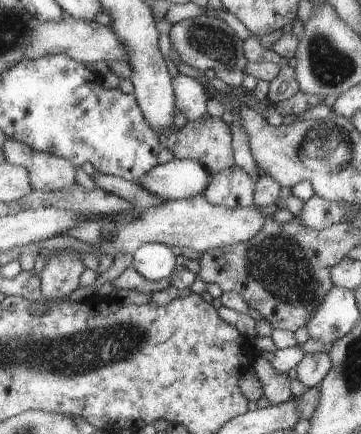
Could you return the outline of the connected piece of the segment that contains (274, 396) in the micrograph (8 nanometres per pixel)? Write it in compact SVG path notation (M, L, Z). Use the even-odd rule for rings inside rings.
M260 354L255 358L252 369L258 374L265 389L265 396L271 405L280 404L293 398L291 395L291 379L287 373L277 373L271 362Z

